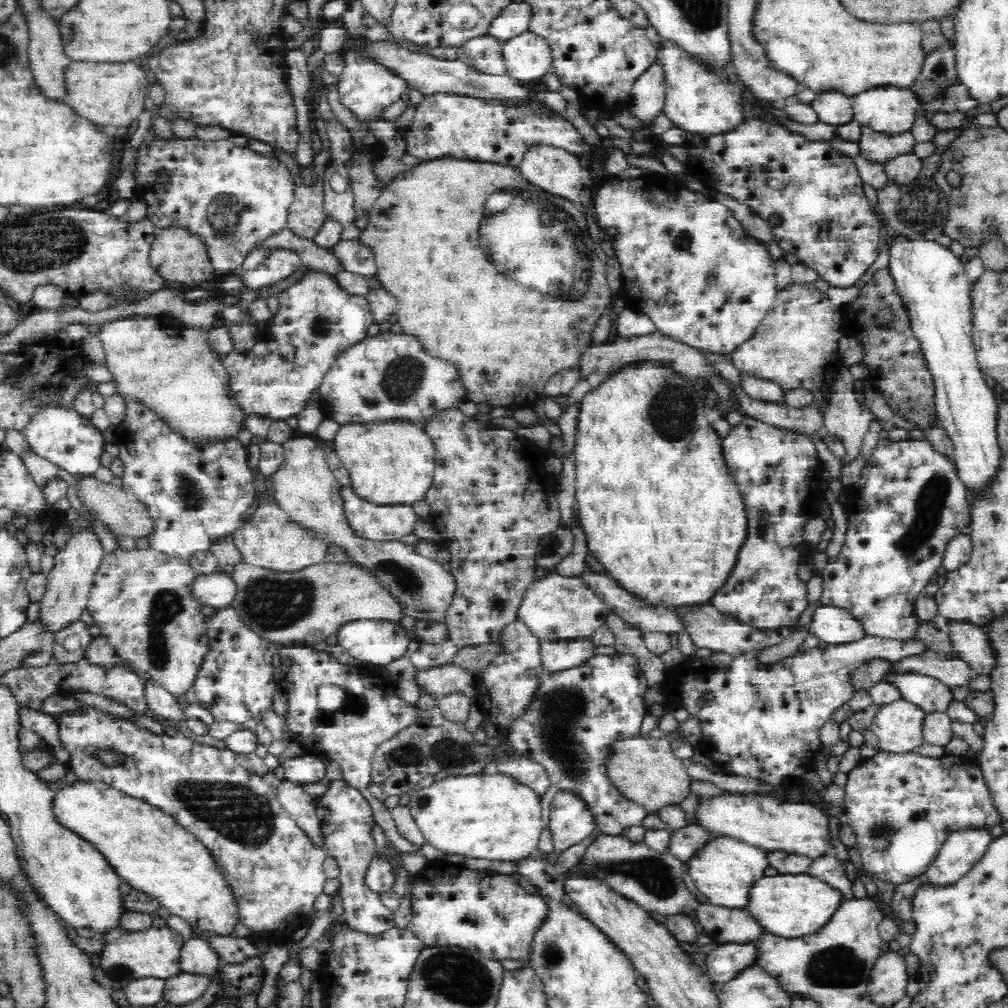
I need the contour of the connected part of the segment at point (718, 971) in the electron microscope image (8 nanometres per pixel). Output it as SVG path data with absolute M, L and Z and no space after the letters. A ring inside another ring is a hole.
M718 943L707 954L706 970L712 983L724 984L740 972L757 964L758 947L755 943Z

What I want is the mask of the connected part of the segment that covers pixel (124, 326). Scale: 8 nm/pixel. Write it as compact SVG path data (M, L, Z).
M128 317L101 325L98 334L105 350L106 365L113 374L119 395L129 394L150 406L182 436L194 438L226 438L236 436L239 425L246 416L228 399L226 395L226 371L220 365L219 355L210 351L206 345L207 332L185 329L180 333L184 338L166 338L166 326L160 317Z

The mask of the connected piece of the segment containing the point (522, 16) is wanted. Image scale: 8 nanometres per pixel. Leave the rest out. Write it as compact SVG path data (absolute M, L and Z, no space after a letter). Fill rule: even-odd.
M510 3L500 11L486 28L486 34L500 42L510 40L513 36L526 31L526 24L530 20L530 9L520 3Z

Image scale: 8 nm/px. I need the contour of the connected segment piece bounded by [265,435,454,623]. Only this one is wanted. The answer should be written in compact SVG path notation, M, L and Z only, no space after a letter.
M310 435L293 437L283 444L282 462L266 476L270 482L272 502L288 515L298 527L324 541L328 547L336 545L338 551L354 562L369 568L405 604L408 617L425 618L442 623L442 616L450 604L454 581L447 565L416 554L412 547L398 540L368 540L360 536L345 513L341 484L325 461L325 452Z

